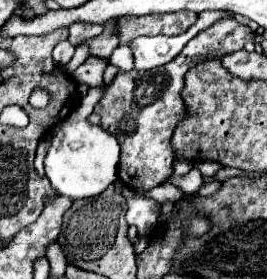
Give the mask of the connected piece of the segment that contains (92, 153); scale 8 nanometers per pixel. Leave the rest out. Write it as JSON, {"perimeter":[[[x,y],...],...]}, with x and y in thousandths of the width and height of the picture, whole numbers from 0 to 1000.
{"perimeter":[[[397,308],[330,323],[330,337],[307,351],[300,380],[187,480],[187,538],[172,552],[165,595],[172,595],[172,631],[180,631],[187,659],[217,681],[225,703],[255,703],[270,717],[345,710],[345,703],[375,695],[382,681],[397,681],[442,638],[449,523],[442,523],[434,487],[419,487],[390,459],[330,437],[330,416],[345,409],[345,394],[390,323],[397,323]]]}

